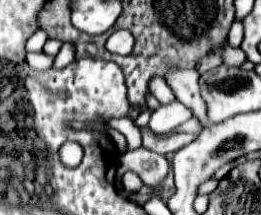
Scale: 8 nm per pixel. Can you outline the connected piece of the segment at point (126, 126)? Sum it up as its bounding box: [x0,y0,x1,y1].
[110,117,142,149]

